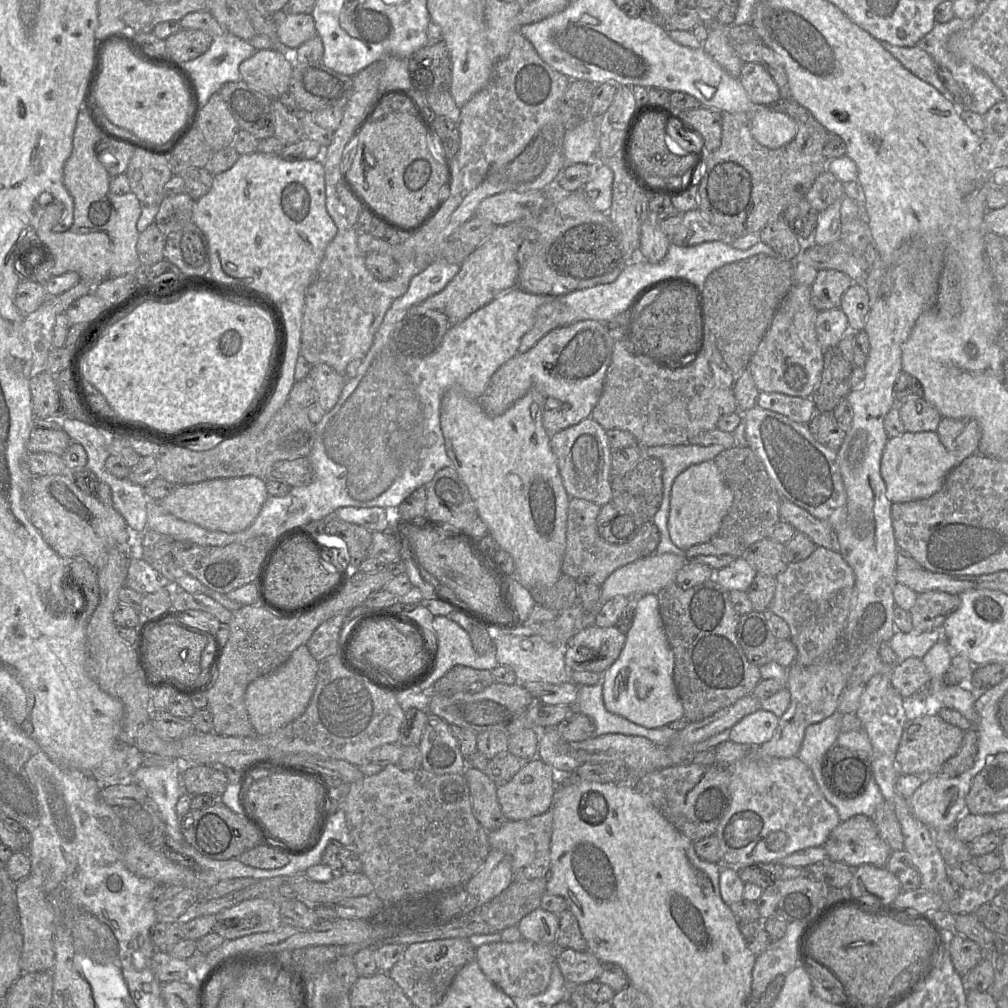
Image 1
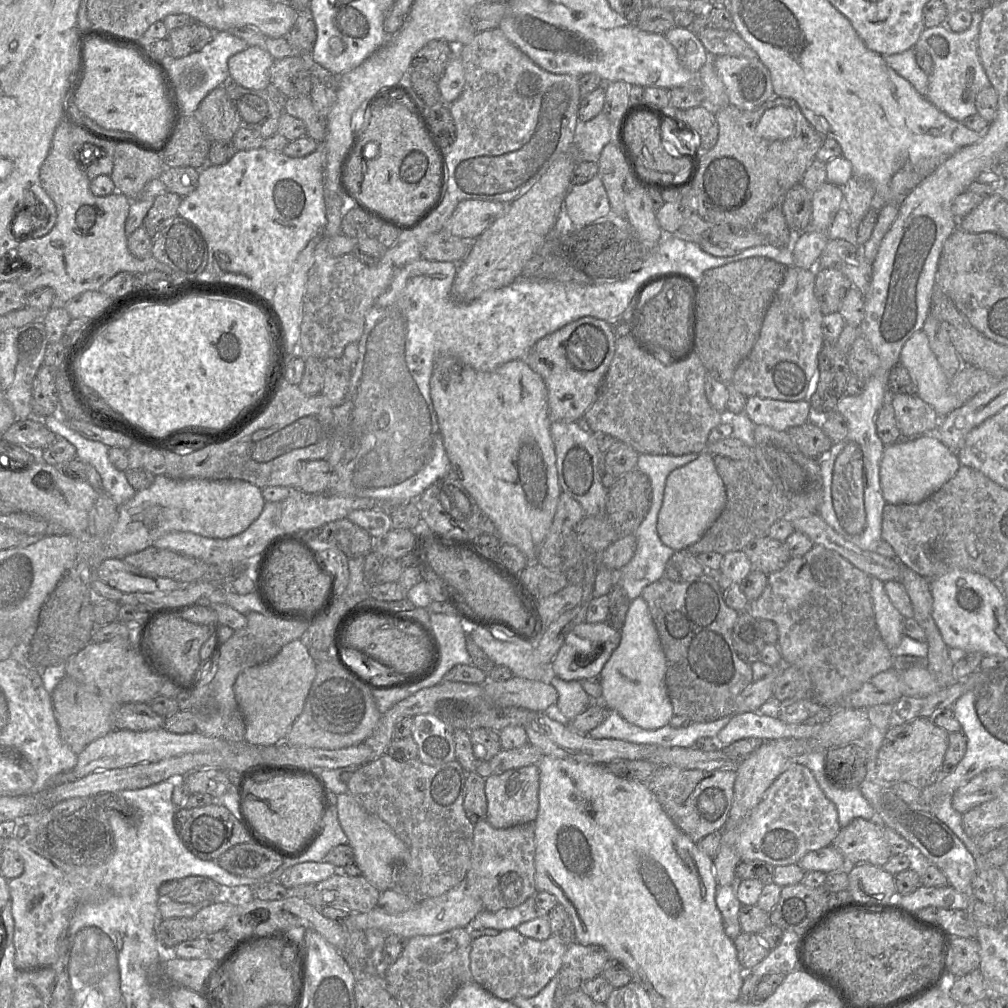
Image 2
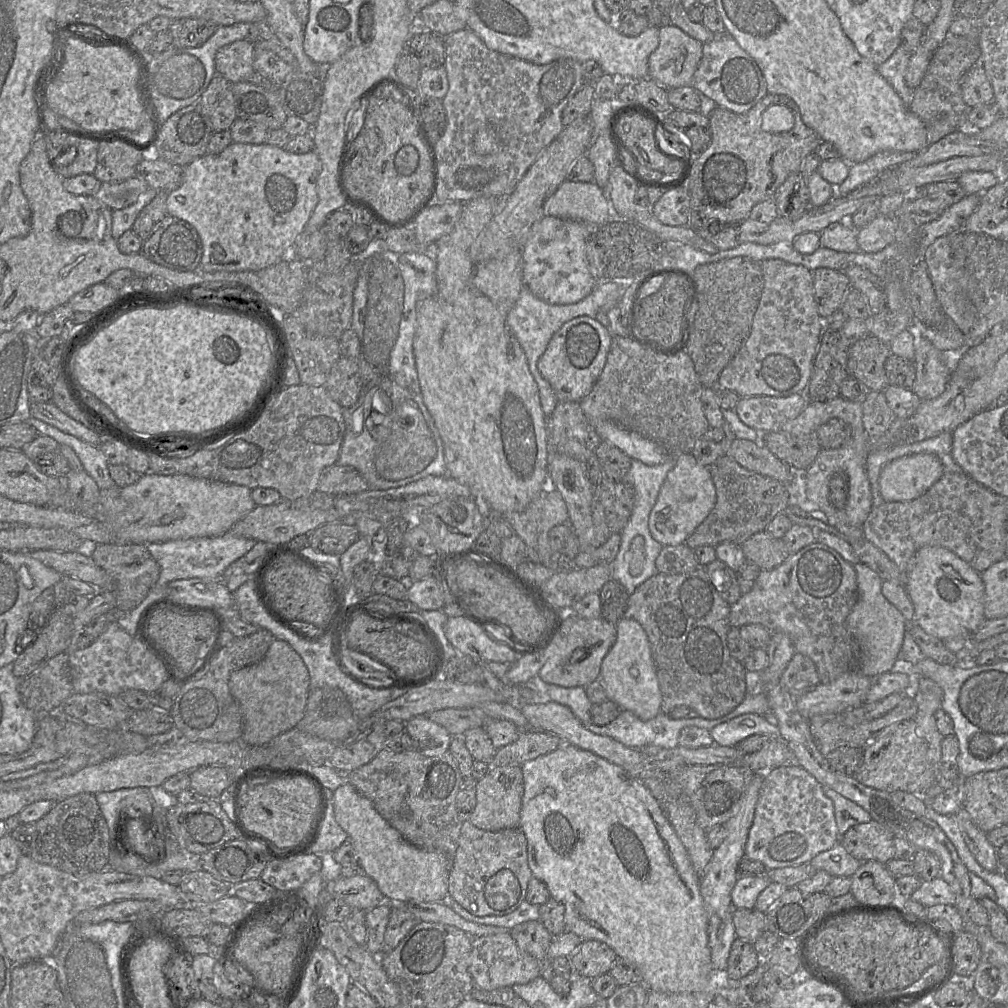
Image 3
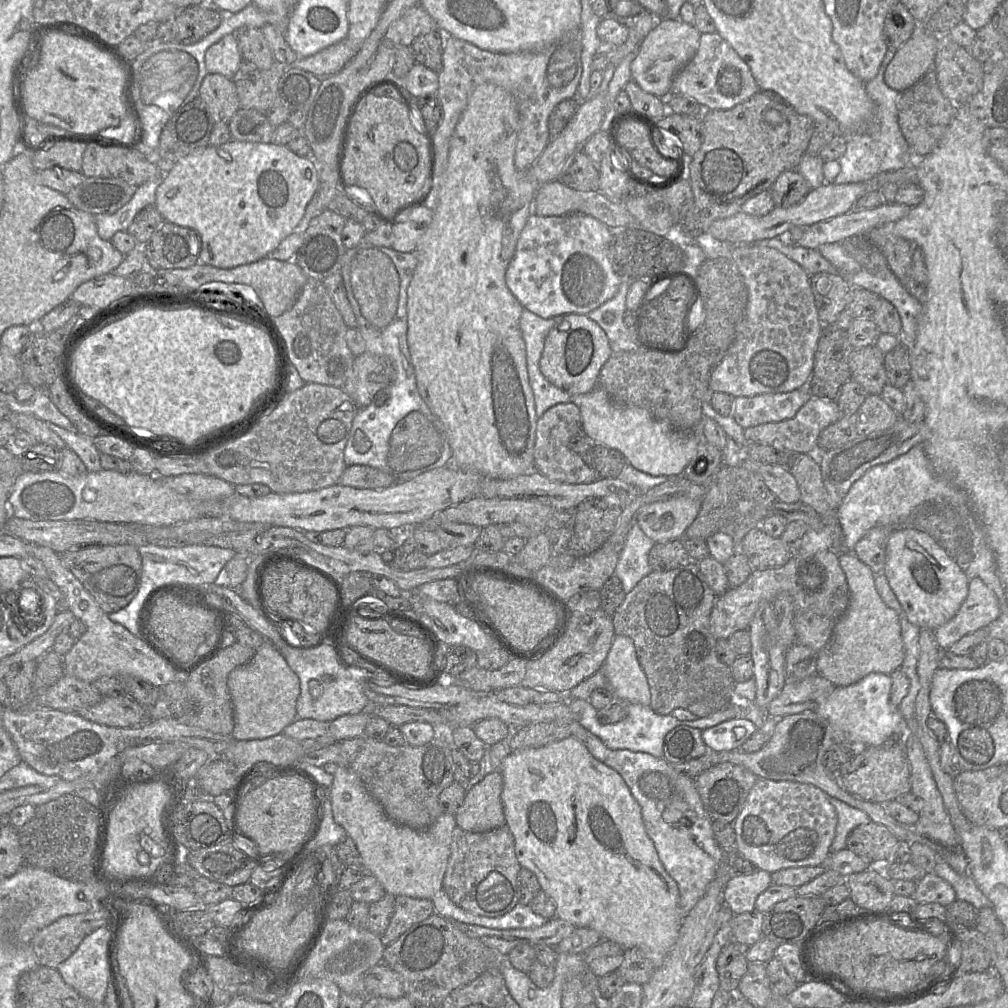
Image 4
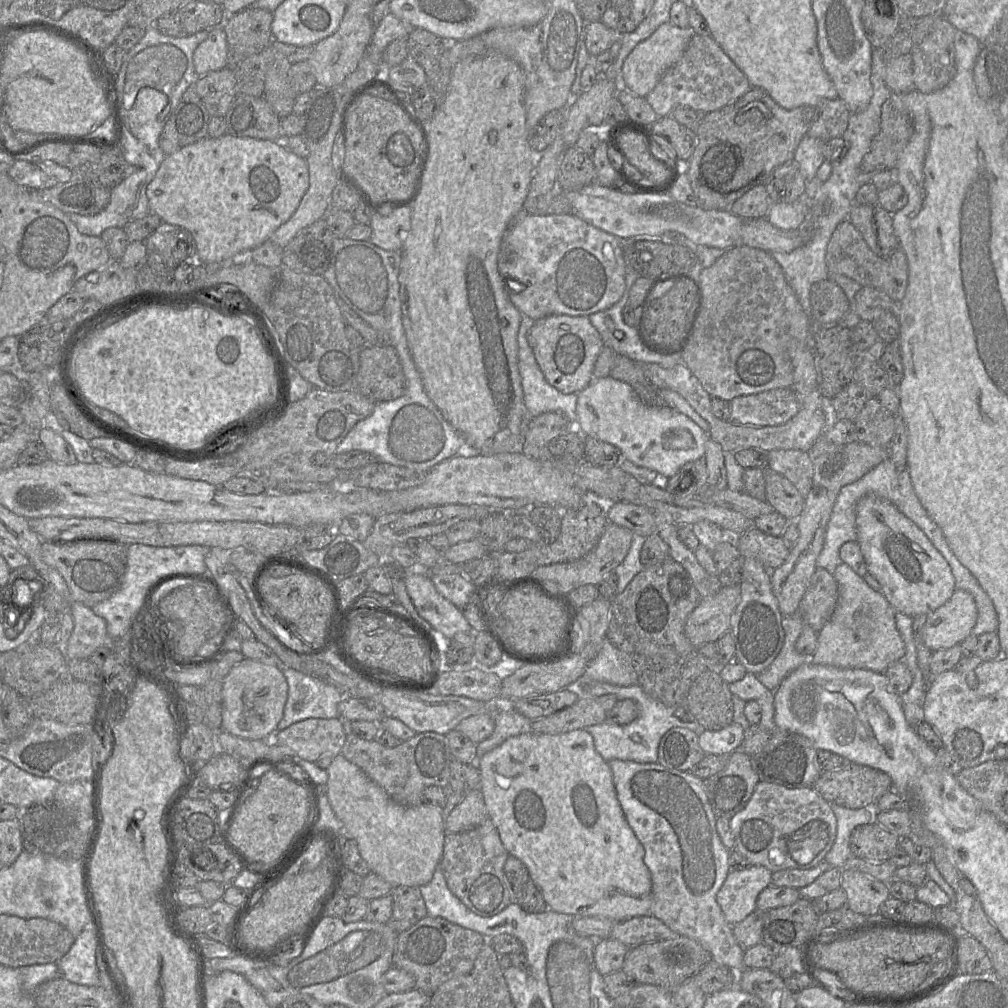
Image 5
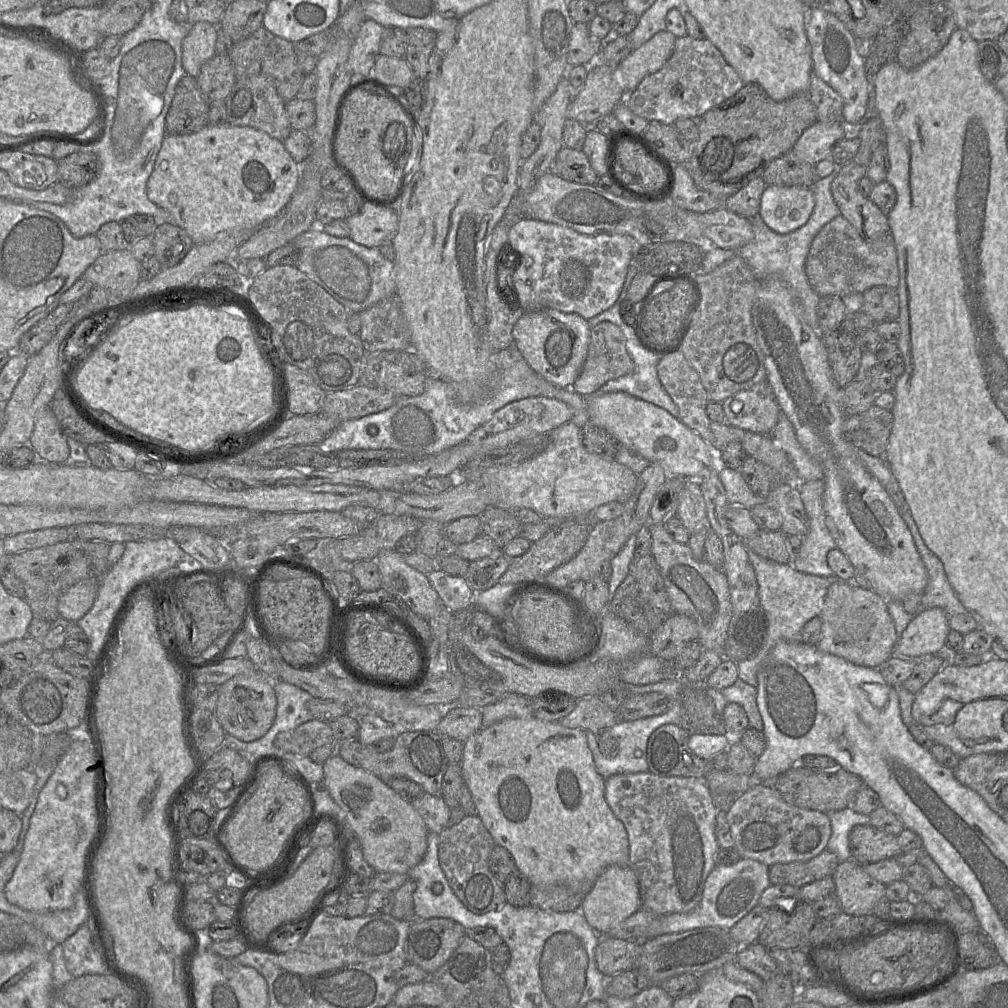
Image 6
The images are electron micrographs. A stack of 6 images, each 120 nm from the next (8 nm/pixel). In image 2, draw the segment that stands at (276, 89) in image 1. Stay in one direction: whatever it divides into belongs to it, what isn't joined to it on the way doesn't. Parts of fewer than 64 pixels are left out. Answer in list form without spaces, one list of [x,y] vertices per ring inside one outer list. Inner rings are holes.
[[[248,47],[229,58],[229,79],[247,89],[265,90],[270,84],[269,70],[274,61],[266,49]]]

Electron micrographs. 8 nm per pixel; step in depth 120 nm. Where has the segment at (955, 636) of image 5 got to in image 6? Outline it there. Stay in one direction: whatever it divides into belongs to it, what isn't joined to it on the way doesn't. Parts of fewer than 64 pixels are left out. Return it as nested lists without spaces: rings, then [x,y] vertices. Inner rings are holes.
[[[941,608],[923,610],[898,637],[893,656],[931,656],[945,647],[950,627]]]

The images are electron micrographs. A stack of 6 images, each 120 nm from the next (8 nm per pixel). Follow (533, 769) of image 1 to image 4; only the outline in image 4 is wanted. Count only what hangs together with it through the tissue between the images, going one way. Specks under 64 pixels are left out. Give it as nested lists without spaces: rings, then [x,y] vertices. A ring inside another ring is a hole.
[[[496,770],[471,787],[454,815],[456,825],[469,832],[487,832],[505,825],[501,801],[503,778]]]

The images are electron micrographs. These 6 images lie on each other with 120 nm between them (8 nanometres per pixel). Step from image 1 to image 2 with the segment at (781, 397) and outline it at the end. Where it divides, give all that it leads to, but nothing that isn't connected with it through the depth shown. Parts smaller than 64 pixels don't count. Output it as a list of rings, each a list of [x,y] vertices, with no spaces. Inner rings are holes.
[[[750,396],[744,413],[755,425],[766,425],[780,431],[817,419],[807,400],[780,401]]]

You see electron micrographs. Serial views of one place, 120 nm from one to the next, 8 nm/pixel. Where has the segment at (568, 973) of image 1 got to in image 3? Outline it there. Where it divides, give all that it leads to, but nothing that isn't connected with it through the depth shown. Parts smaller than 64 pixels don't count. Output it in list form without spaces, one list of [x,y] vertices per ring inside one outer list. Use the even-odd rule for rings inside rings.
[[[598,940],[582,941],[570,956],[574,972],[594,978],[610,971],[617,954],[606,943]]]

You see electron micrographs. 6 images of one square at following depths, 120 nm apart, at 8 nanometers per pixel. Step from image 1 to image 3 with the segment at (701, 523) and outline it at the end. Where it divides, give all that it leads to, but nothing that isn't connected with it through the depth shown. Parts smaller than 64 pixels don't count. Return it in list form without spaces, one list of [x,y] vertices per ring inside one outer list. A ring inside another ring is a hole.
[[[691,453],[678,454],[675,465],[668,472],[649,515],[649,531],[664,546],[685,543],[705,520],[716,503],[716,489],[709,468],[697,463]]]

